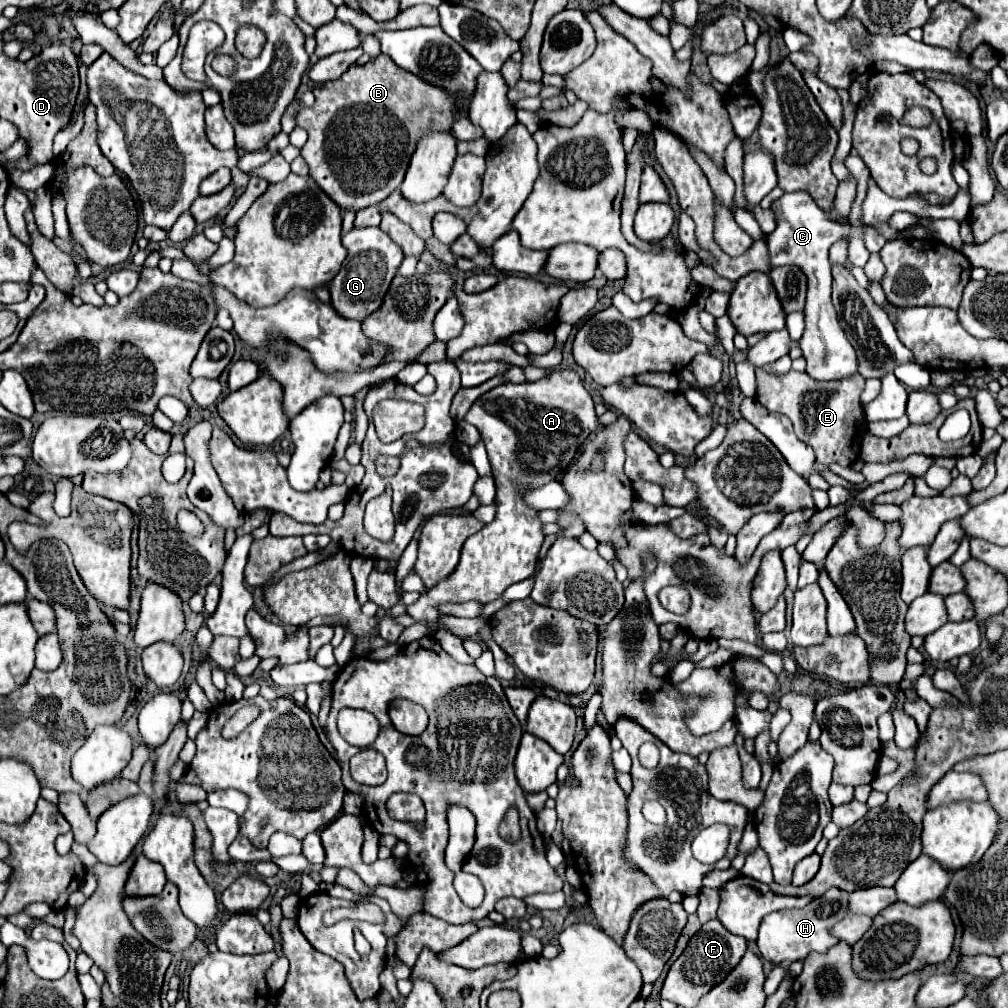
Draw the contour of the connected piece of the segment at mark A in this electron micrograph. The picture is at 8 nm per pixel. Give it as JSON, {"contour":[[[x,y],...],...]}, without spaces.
{"contour":[[[554,370],[550,376],[544,376],[536,382],[524,382],[524,384],[508,382],[508,384],[496,386],[488,390],[486,394],[482,394],[472,404],[464,420],[478,428],[488,452],[488,460],[494,470],[496,488],[498,488],[496,490],[496,518],[494,522],[486,524],[480,532],[476,532],[472,538],[468,538],[460,554],[460,562],[456,570],[448,578],[432,586],[432,590],[428,592],[432,594],[432,606],[440,602],[466,602],[466,600],[476,600],[476,602],[486,604],[486,602],[498,600],[508,586],[532,576],[540,546],[544,542],[544,534],[542,534],[542,522],[538,520],[536,510],[528,508],[522,502],[520,492],[528,488],[538,488],[556,480],[558,474],[562,474],[568,468],[568,464],[574,460],[582,442],[594,432],[594,428],[600,428],[596,420],[592,396],[588,394],[580,376],[574,370]]]}

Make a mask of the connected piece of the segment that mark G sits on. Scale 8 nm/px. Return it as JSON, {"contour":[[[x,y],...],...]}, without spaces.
{"contour":[[[376,226],[354,228],[348,234],[344,234],[342,242],[348,250],[348,256],[342,262],[340,272],[328,284],[332,296],[332,308],[336,308],[336,312],[344,318],[362,322],[364,318],[368,318],[368,314],[380,308],[404,254],[400,254],[400,246],[396,246],[396,242],[392,242],[392,238],[388,238],[388,234],[384,234]]]}

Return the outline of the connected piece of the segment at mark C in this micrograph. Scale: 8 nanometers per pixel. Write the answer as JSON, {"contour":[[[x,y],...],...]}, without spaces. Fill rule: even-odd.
{"contour":[[[784,192],[770,206],[776,216],[776,230],[768,234],[768,252],[772,266],[798,266],[808,278],[808,298],[804,308],[806,330],[800,338],[800,348],[808,362],[808,374],[816,380],[844,380],[858,374],[856,350],[848,342],[842,326],[838,324],[838,316],[832,304],[832,274],[828,262],[828,248],[844,236],[850,237],[849,262],[864,267],[870,253],[863,241],[863,228],[850,224],[840,224],[828,220],[828,214],[822,212],[804,192]]]}

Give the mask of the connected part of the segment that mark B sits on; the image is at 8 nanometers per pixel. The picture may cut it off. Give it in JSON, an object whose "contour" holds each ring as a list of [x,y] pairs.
{"contour":[[[380,56],[364,66],[352,64],[338,80],[324,82],[314,88],[316,102],[310,108],[302,108],[296,116],[296,124],[308,132],[308,142],[300,154],[312,170],[316,184],[342,208],[362,210],[388,198],[404,180],[410,158],[418,140],[428,132],[446,132],[452,126],[454,98],[438,86],[420,82],[414,74],[400,70],[388,56]]]}

